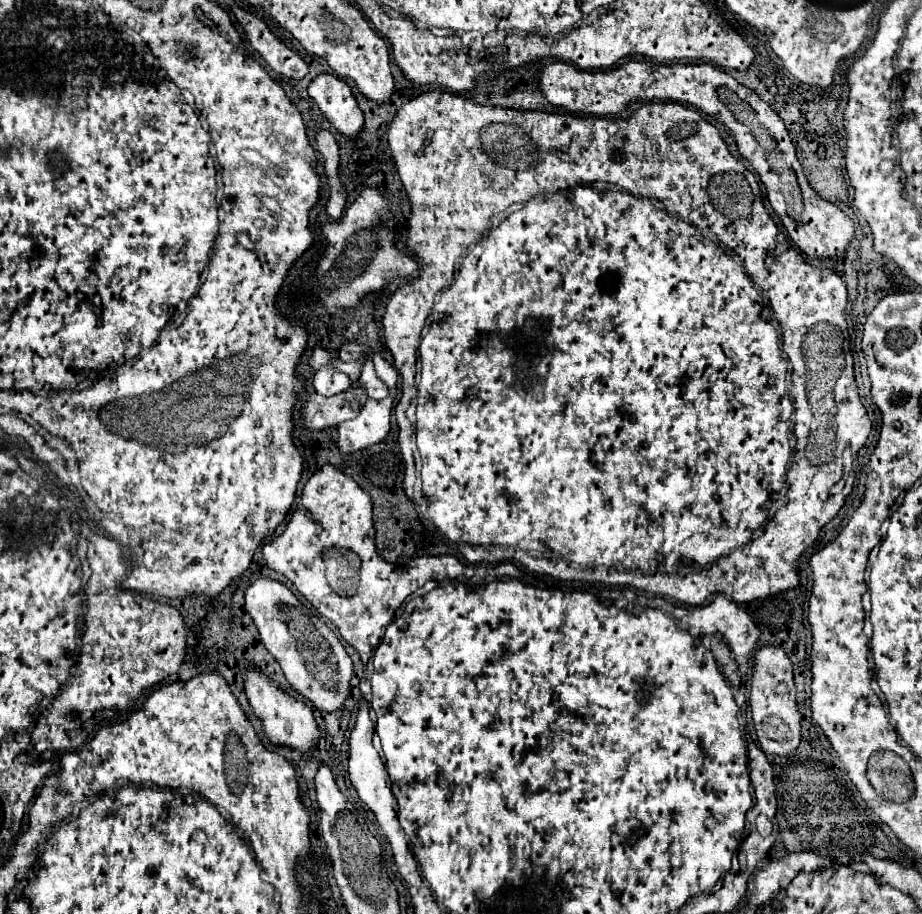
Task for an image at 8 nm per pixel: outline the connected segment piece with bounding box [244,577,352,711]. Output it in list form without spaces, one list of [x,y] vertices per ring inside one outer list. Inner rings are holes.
[[[260,577],[246,593],[246,613],[252,617],[262,643],[280,663],[288,683],[320,711],[336,711],[350,695],[352,659],[344,651],[334,631],[316,615],[308,615],[302,601],[280,581]]]

